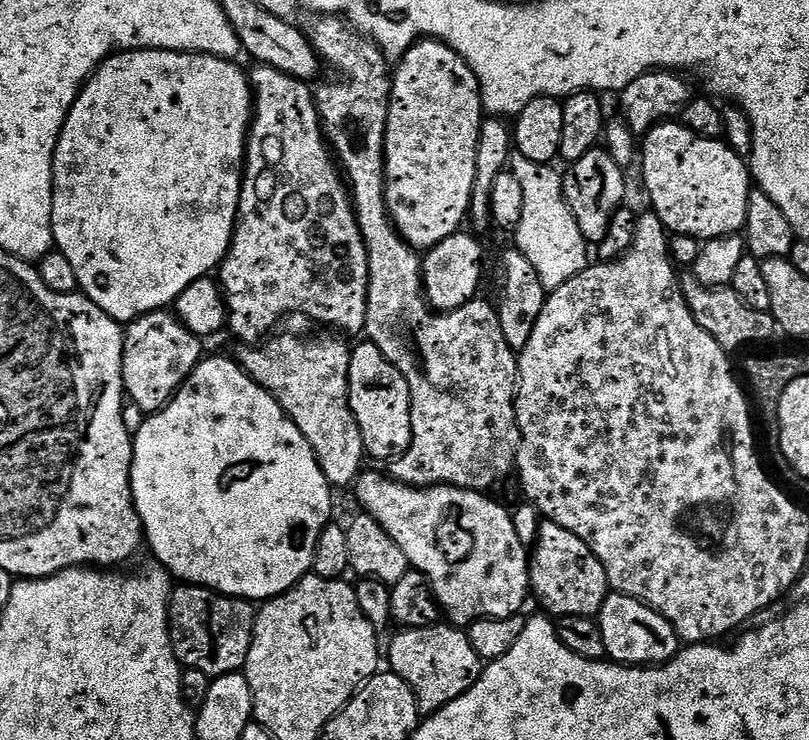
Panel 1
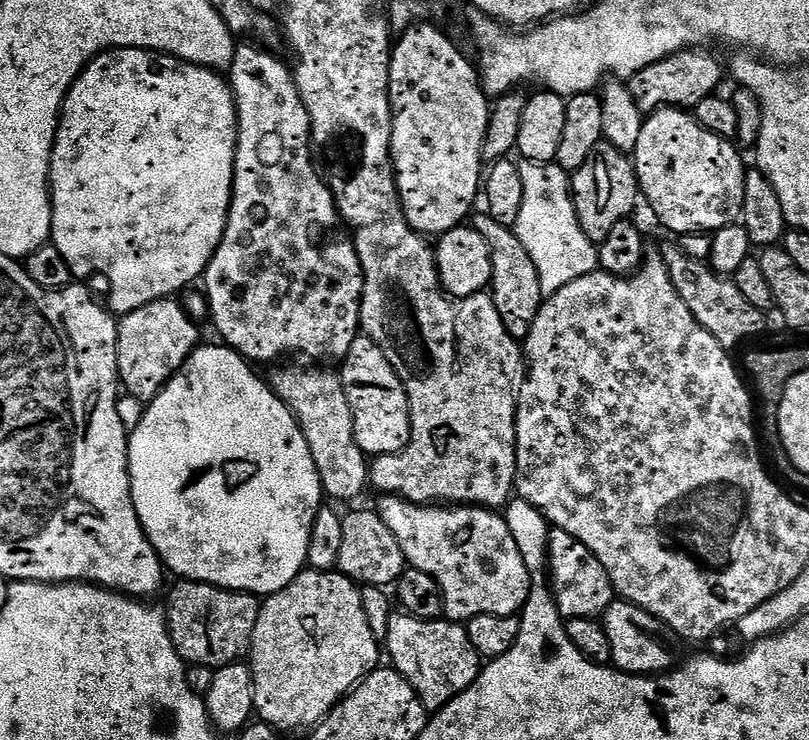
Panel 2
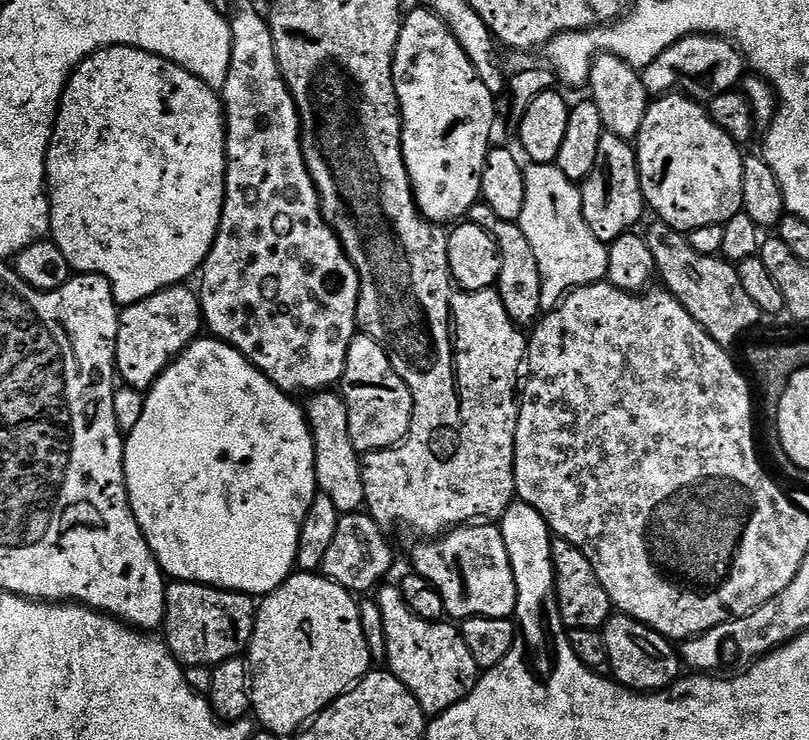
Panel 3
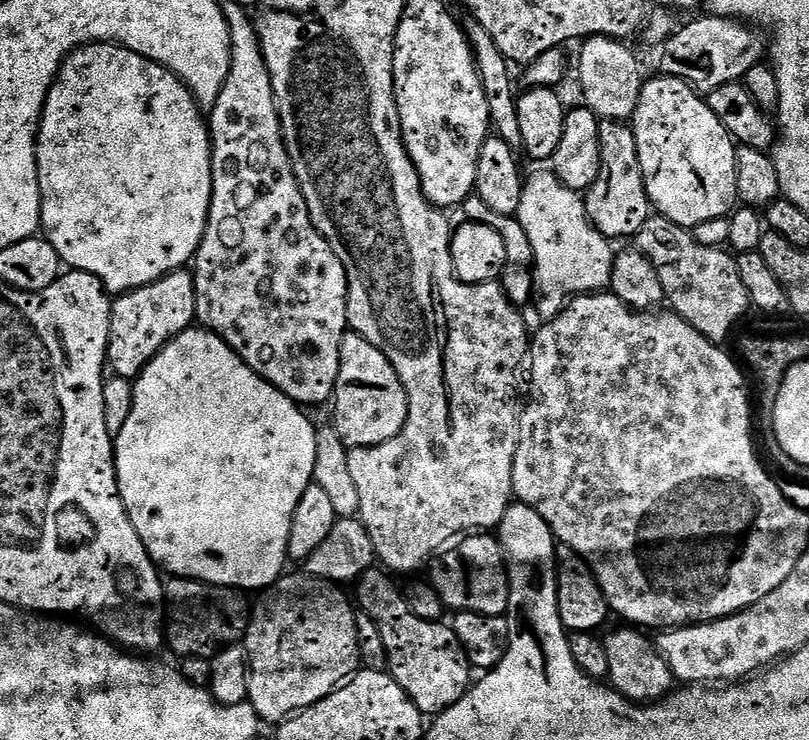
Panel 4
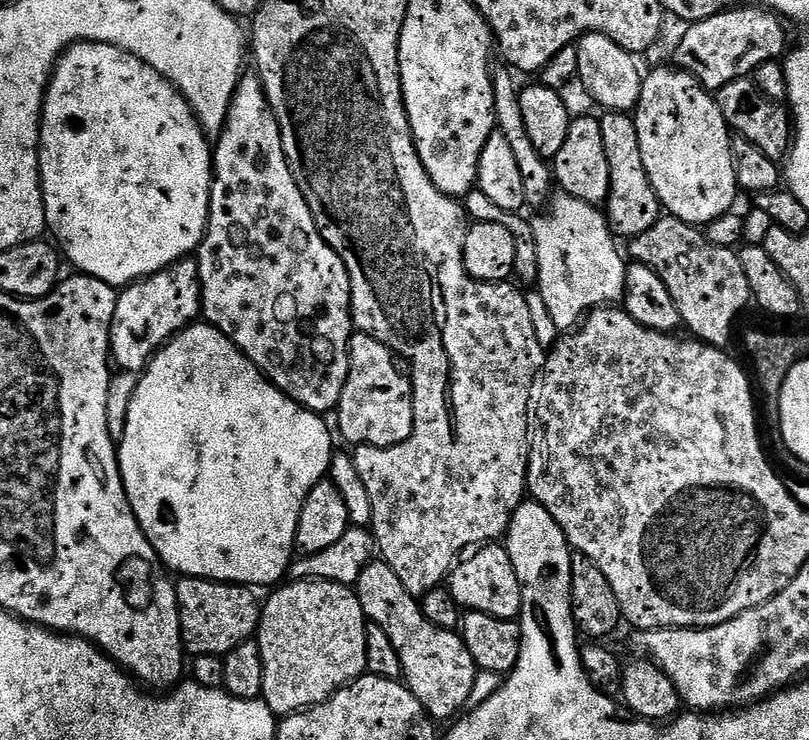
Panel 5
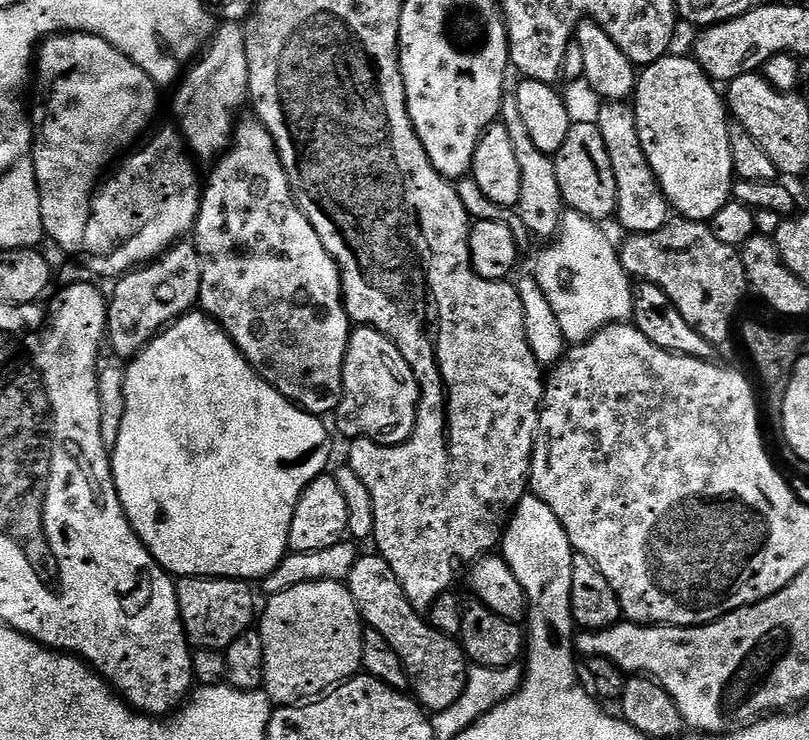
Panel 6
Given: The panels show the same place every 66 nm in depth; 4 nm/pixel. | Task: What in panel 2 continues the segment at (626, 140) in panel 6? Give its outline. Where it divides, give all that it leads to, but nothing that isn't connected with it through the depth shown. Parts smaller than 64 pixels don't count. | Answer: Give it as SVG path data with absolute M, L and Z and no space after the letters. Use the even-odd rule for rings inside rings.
M601 142L592 151L592 156L576 172L571 173L572 201L578 214L578 222L590 238L590 242L599 246L603 240L610 238L610 230L618 222L629 219L636 208L638 185L636 182L636 165L626 153L620 153L614 146Z

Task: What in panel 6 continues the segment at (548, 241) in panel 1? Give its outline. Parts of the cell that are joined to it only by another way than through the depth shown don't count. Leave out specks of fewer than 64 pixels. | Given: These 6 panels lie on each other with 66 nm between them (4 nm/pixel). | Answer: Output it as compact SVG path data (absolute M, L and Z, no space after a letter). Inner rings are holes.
M571 210L560 217L560 231L547 245L536 264L534 277L569 345L585 344L607 324L632 319L634 284L622 266L617 245L608 241L601 225Z

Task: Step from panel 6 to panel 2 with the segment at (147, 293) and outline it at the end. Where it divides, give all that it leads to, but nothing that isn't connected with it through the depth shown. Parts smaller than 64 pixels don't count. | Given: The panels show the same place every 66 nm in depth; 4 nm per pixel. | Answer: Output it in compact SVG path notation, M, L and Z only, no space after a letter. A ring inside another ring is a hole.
M179 299L155 300L133 312L125 312L116 326L116 371L119 383L136 400L152 400L170 382L170 378L190 358L190 354L201 343L197 321L188 315Z

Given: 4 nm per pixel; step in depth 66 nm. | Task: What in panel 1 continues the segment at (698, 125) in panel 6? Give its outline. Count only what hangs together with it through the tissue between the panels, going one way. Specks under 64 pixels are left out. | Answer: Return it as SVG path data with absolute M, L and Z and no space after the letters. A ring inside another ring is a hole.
M680 122L657 124L643 140L644 188L652 199L651 211L656 213L669 233L693 236L703 242L719 236L735 236L743 229L750 191L750 168L745 157L734 154L734 150L730 150L723 139L702 138Z

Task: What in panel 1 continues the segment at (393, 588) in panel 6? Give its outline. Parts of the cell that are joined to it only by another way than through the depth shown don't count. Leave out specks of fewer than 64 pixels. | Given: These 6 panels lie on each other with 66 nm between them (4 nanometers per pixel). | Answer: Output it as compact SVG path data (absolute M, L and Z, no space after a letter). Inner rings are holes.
M447 626L440 628L406 628L397 631L392 645L386 648L386 660L390 663L391 671L400 676L416 695L416 705L421 713L431 714L437 712L442 706L454 702L480 676L482 661L479 654L470 646L467 635L459 627Z

